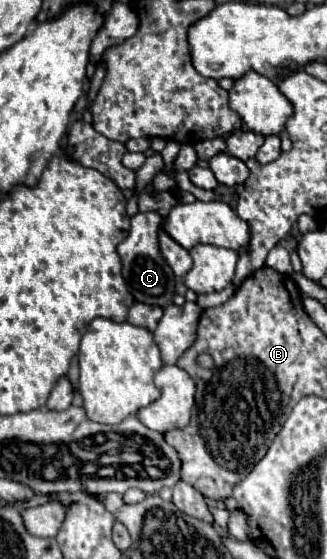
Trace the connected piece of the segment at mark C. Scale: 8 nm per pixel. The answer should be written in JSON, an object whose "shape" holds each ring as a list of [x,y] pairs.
{"shape":[[[153,211],[137,213],[131,219],[129,235],[117,247],[117,251],[123,261],[123,277],[127,281],[129,293],[135,297],[135,301],[145,303],[145,305],[159,305],[161,309],[165,309],[173,301],[173,295],[175,295],[175,285],[171,285],[171,283],[175,283],[175,275],[159,251],[159,241],[157,241],[159,225],[161,225],[161,217],[157,213],[153,213]]]}

